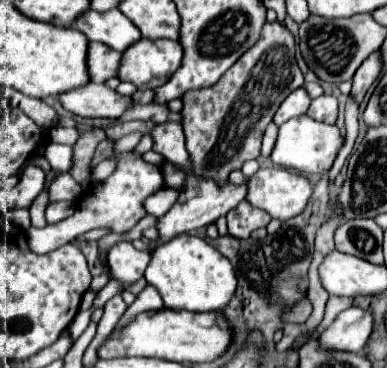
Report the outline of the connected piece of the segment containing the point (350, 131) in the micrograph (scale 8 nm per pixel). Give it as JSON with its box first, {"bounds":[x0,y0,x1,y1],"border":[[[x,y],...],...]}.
{"bounds":[330,96,359,174],"border":[[[349,96],[345,107],[345,143],[342,150],[340,151],[340,154],[338,154],[330,172],[332,172],[332,170],[338,166],[339,174],[341,169],[344,167],[348,157],[350,156],[359,133],[358,117],[358,105],[355,100]]]}

